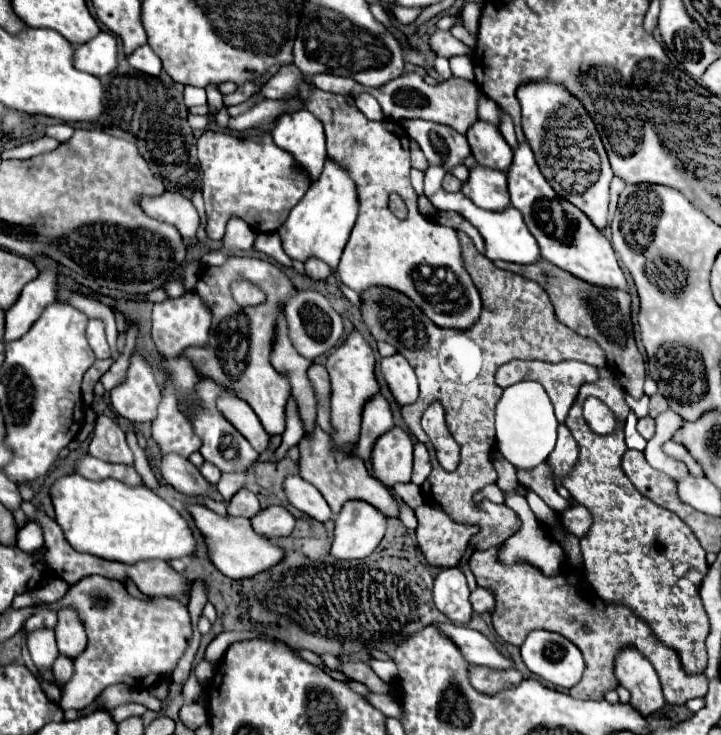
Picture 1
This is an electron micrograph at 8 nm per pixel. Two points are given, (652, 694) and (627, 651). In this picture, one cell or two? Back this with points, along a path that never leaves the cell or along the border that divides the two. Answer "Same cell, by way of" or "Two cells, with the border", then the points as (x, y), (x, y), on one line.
Same cell, by way of (647, 672)

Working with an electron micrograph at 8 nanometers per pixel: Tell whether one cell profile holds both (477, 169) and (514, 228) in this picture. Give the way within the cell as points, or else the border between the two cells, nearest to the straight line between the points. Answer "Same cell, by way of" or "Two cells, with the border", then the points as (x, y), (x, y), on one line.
Two cells, with the border (461, 191), (462, 194), (465, 194), (476, 206), (479, 206), (484, 210), (500, 211), (511, 205)

